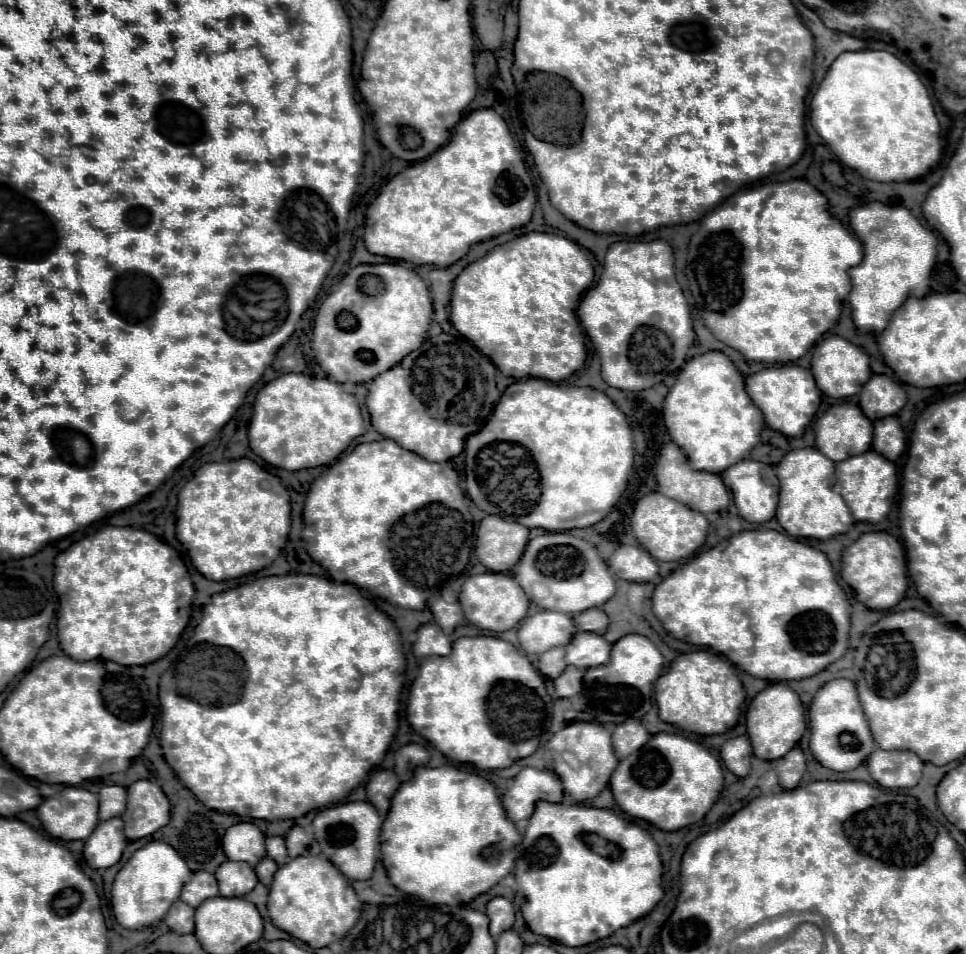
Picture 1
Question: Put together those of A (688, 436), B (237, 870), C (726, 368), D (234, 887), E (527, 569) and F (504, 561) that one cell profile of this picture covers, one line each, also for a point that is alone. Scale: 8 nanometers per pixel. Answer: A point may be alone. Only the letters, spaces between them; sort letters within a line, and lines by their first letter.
A C
B D
E
F

